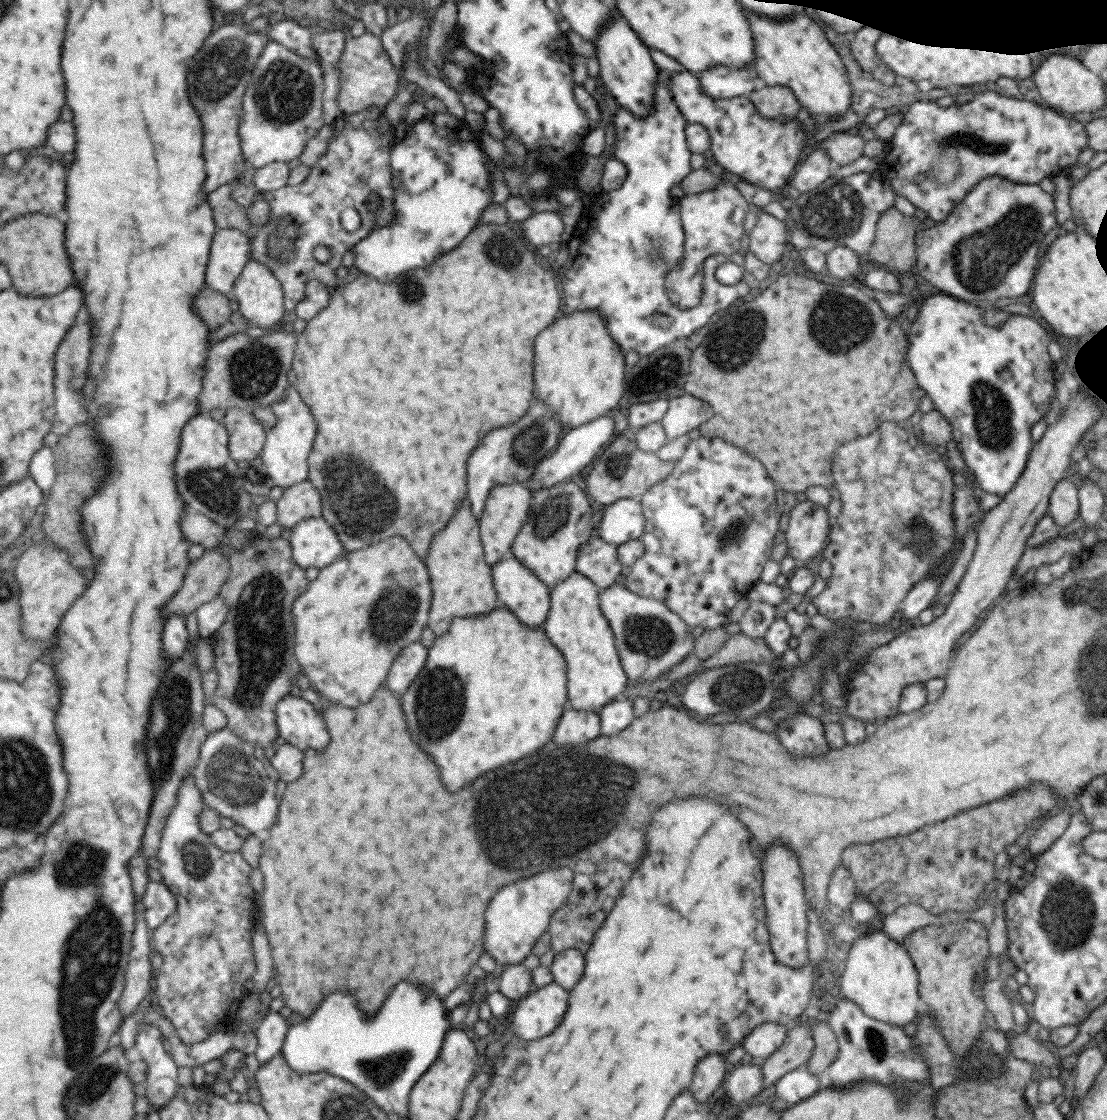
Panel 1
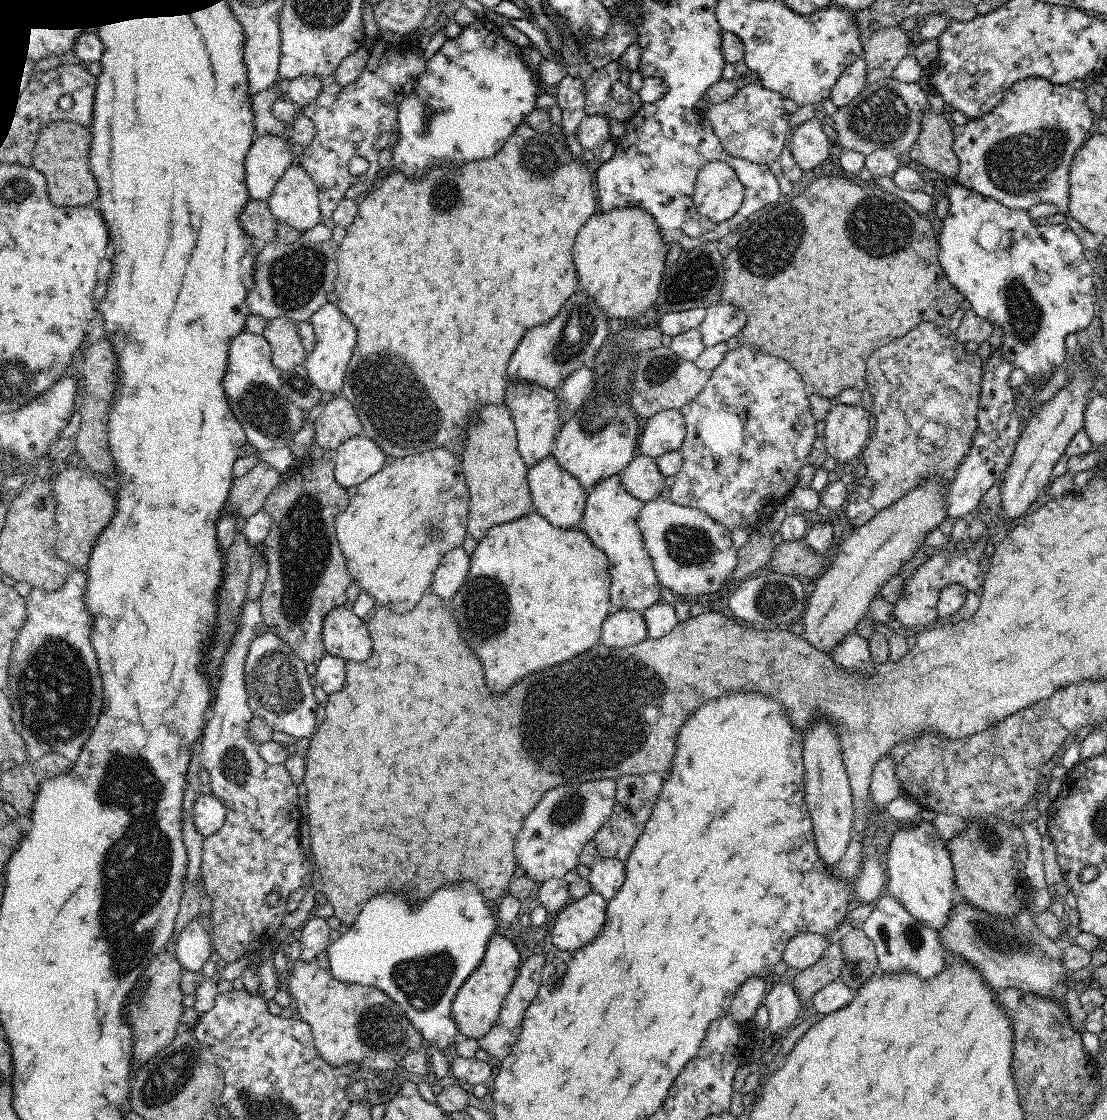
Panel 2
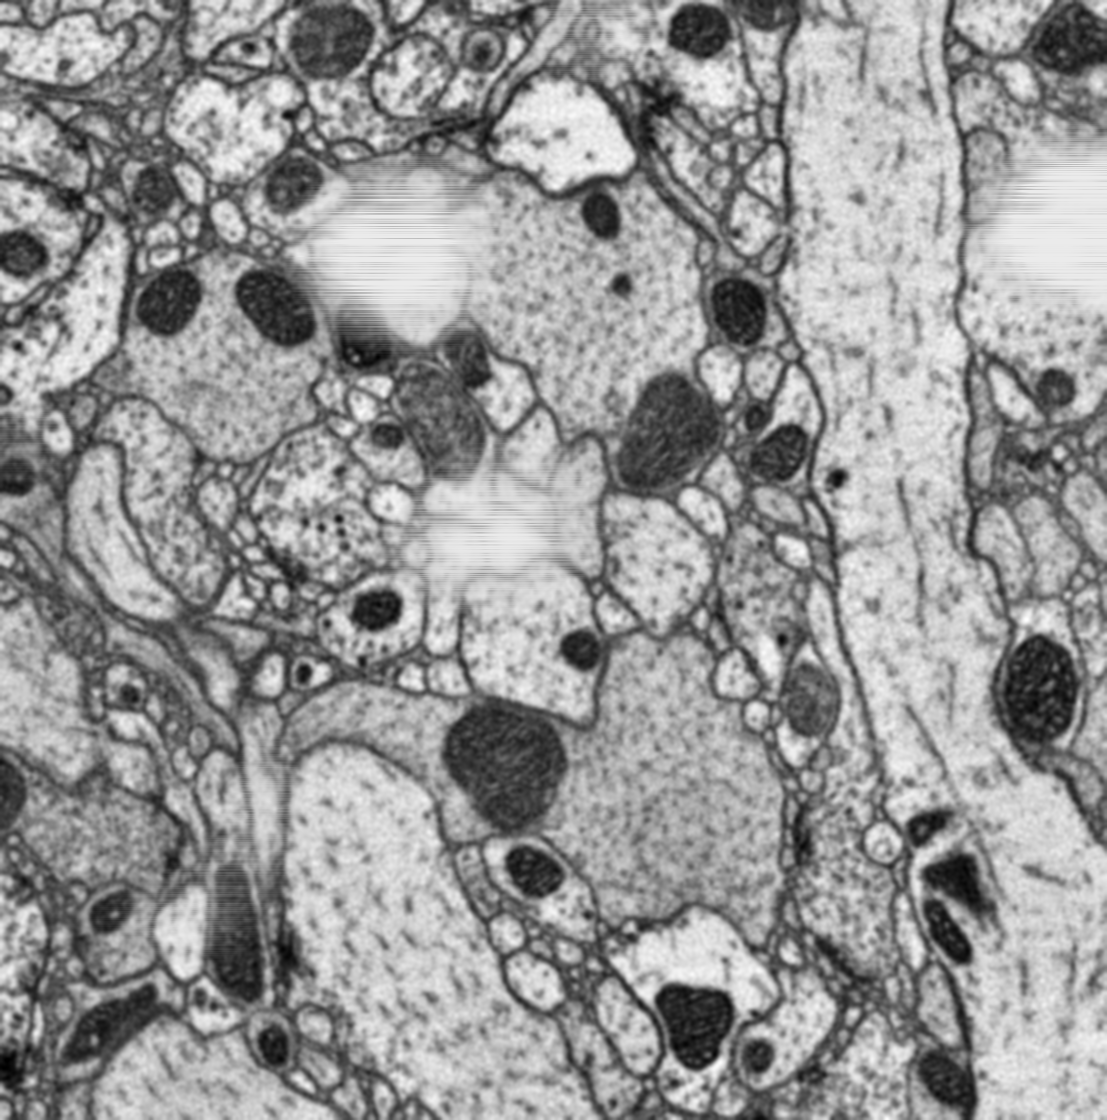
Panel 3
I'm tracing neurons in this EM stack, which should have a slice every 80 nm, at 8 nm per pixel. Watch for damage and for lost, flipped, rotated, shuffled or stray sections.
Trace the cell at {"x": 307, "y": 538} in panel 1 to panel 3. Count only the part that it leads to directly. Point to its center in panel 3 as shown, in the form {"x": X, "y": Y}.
{"x": 701, "y": 510}

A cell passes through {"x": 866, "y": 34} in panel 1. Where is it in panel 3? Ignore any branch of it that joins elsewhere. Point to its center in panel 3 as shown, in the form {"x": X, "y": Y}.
{"x": 150, "y": 36}

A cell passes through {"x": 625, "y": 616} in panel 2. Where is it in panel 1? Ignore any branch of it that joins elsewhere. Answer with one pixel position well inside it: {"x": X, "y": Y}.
{"x": 575, "y": 727}

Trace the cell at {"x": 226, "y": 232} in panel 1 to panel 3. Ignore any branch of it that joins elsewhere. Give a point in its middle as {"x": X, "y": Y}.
{"x": 765, "y": 177}

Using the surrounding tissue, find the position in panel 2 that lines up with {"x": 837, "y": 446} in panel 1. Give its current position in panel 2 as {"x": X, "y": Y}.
{"x": 872, "y": 354}

